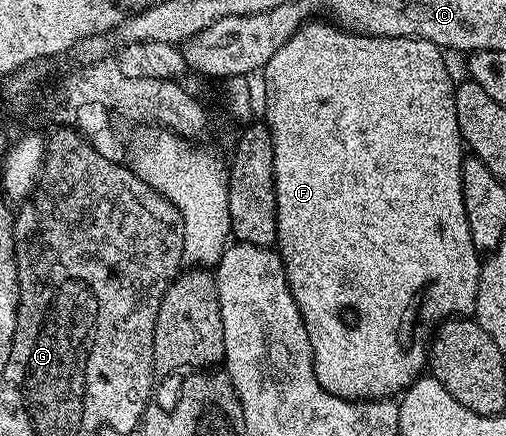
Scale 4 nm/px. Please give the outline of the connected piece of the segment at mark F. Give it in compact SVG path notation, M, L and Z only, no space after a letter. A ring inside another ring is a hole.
M308 22L296 30L293 38L289 38L289 42L285 42L285 46L281 46L281 50L277 50L277 54L273 54L261 69L263 88L267 91L265 123L273 142L275 244L287 270L287 287L307 331L317 382L326 392L340 396L342 400L382 400L410 388L420 379L428 363L432 333L443 321L470 317L475 310L481 260L476 255L465 218L461 174L465 145L457 126L456 85L451 84L451 72L443 56L441 49L428 40L413 40L409 36L365 36L331 22ZM343 312L352 312L355 321L347 324Z

